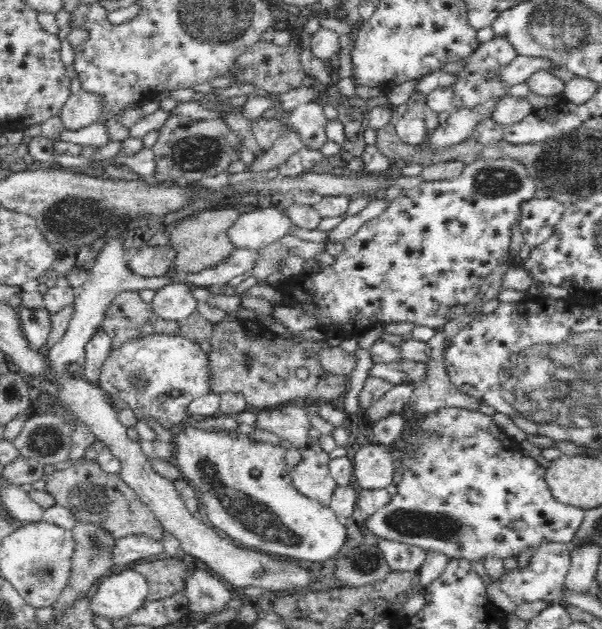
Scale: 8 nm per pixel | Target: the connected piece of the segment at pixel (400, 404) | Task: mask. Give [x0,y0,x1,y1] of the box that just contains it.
[366,382,415,423]

